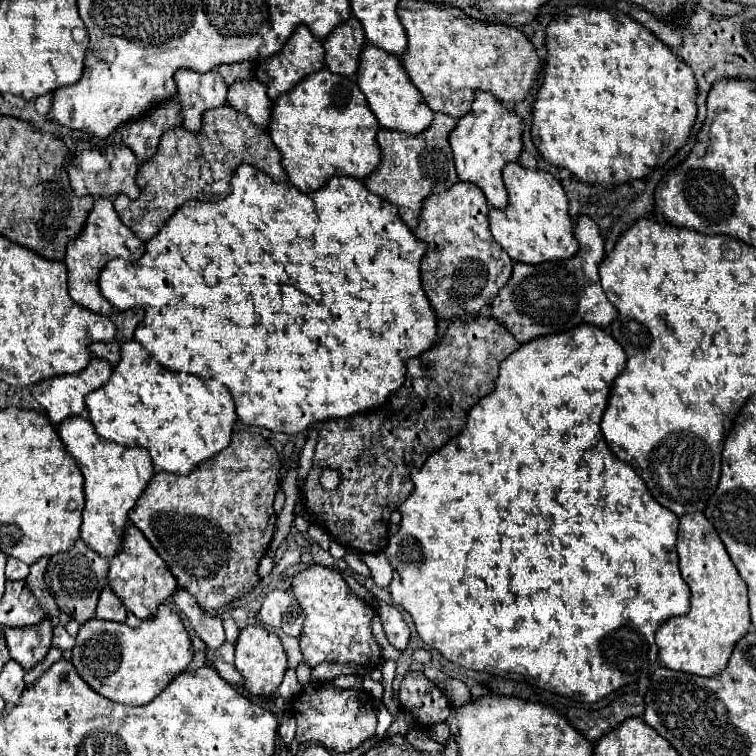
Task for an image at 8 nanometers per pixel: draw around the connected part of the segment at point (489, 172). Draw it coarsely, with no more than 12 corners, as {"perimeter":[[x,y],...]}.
{"perimeter":[[476,92],[448,138],[458,178],[506,208],[524,122]]}

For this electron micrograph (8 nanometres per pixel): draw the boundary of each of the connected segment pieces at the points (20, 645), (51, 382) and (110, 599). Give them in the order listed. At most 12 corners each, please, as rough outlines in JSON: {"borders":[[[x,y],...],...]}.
{"borders":[[[52,626],[4,628],[12,660],[30,670],[46,656]],[[92,358],[78,374],[32,386],[52,424],[84,412],[88,392],[104,386],[112,364]],[[108,586],[100,592],[96,618],[126,620],[124,604]]]}

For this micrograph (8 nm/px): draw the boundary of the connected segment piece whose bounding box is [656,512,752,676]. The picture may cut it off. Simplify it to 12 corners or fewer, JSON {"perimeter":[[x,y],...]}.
{"perimeter":[[702,512],[680,516],[686,616],[656,632],[670,670],[714,676],[752,628],[746,584]]}

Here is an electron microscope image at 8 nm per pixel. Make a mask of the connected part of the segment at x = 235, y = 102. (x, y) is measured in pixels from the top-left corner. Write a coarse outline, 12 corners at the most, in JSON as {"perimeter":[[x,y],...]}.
{"perimeter":[[254,78],[228,86],[228,104],[268,126],[272,100]]}

